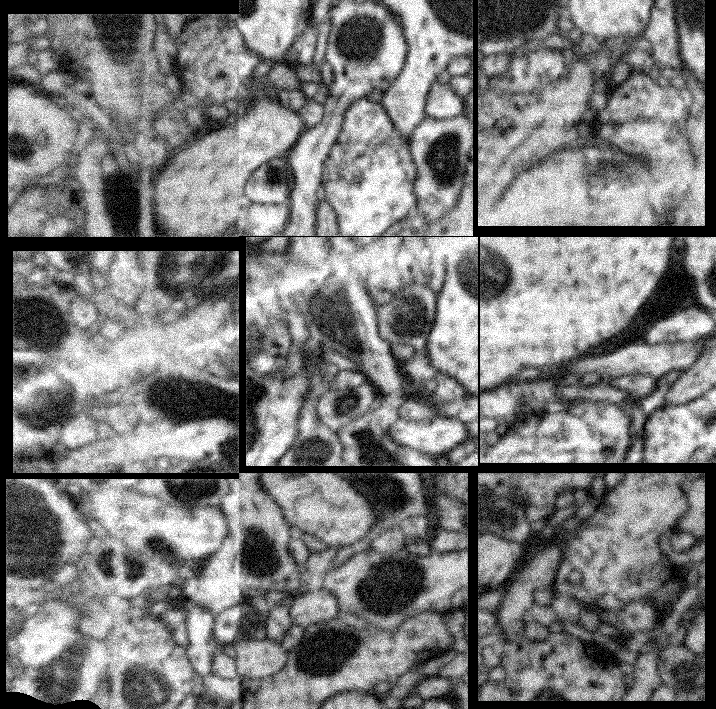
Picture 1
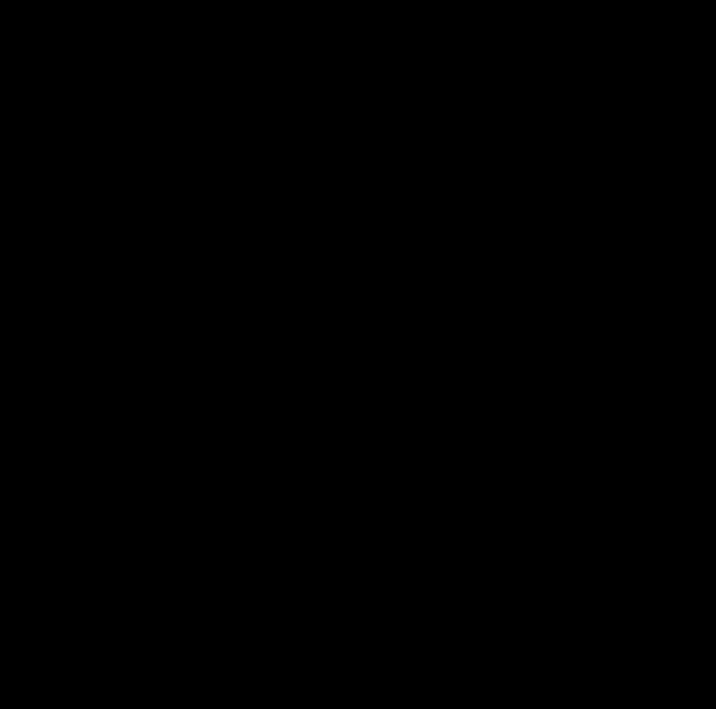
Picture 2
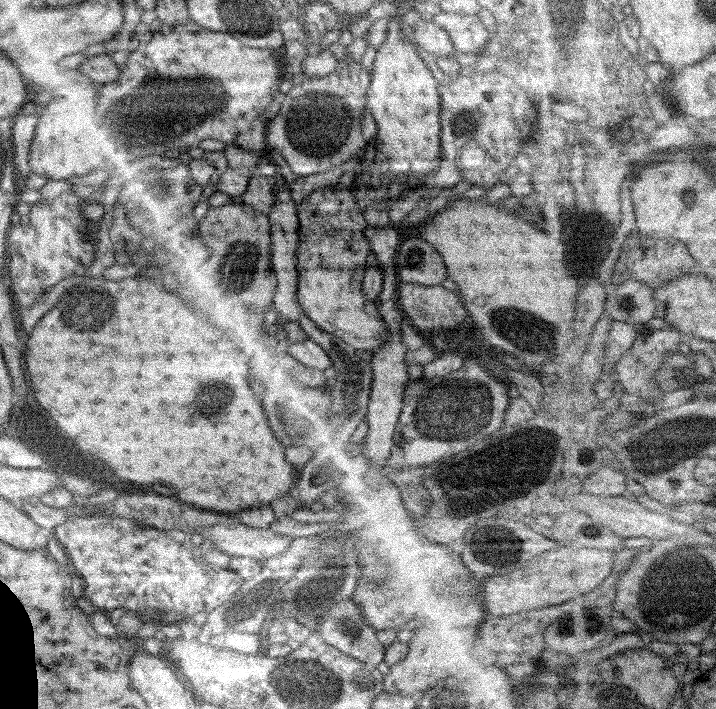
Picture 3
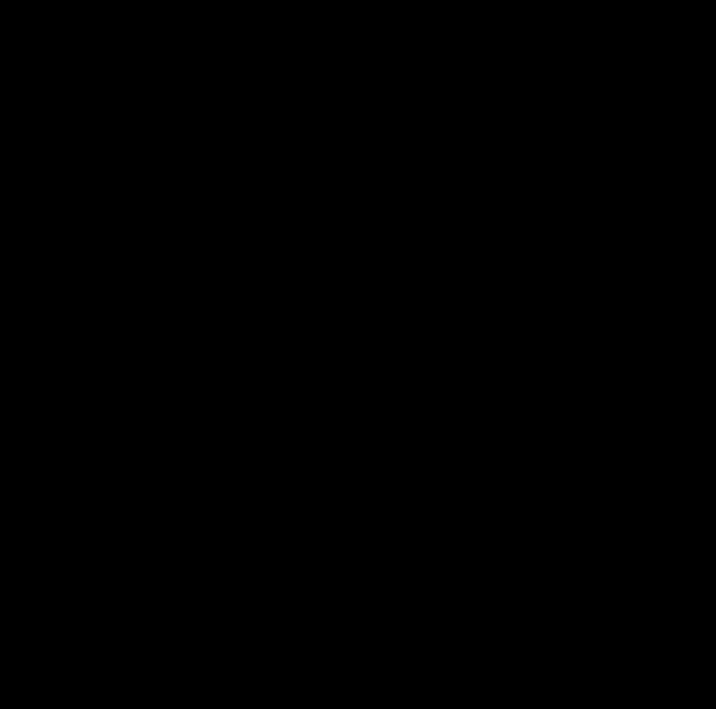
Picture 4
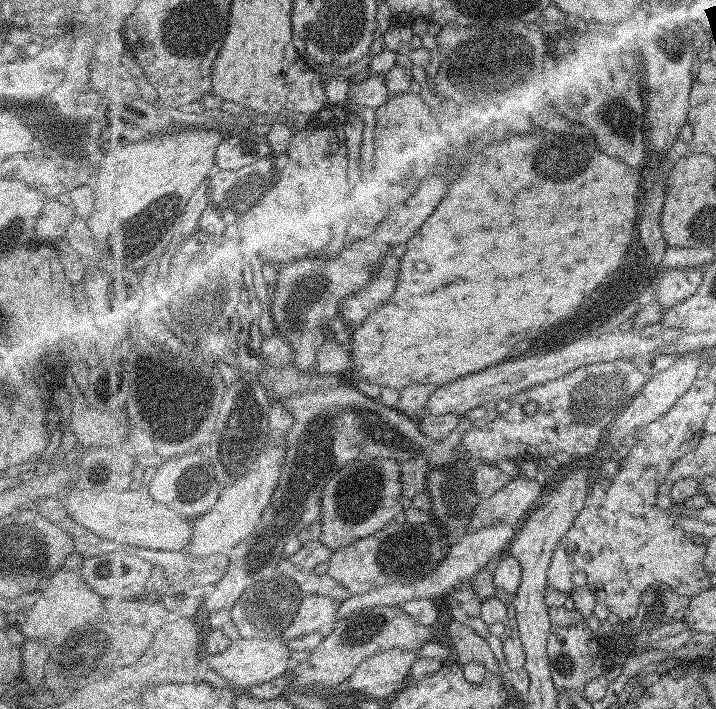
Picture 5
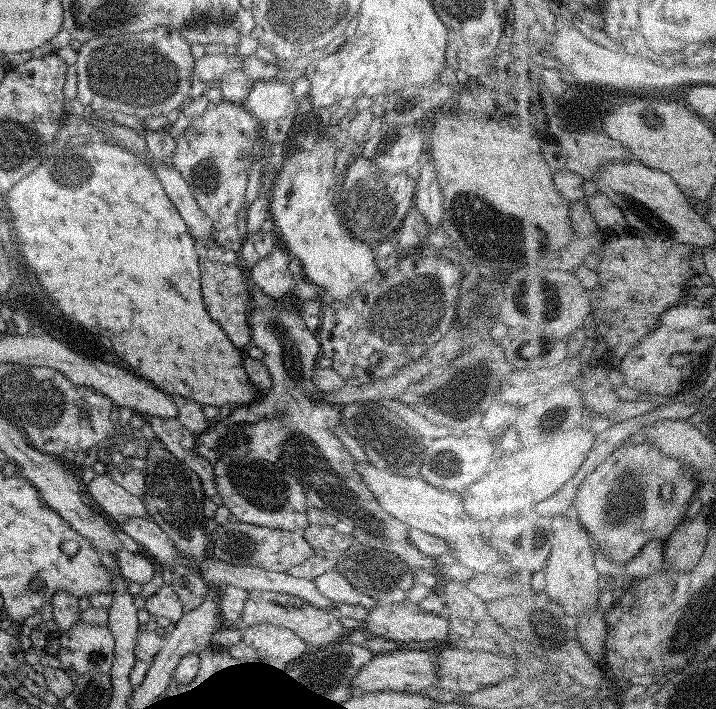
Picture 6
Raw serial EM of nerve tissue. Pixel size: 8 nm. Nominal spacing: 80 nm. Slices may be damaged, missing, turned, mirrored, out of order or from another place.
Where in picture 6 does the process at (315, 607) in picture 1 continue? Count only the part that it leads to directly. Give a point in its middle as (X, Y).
(335, 587)

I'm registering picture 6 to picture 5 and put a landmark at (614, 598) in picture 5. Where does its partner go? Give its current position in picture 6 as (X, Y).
(29, 598)

